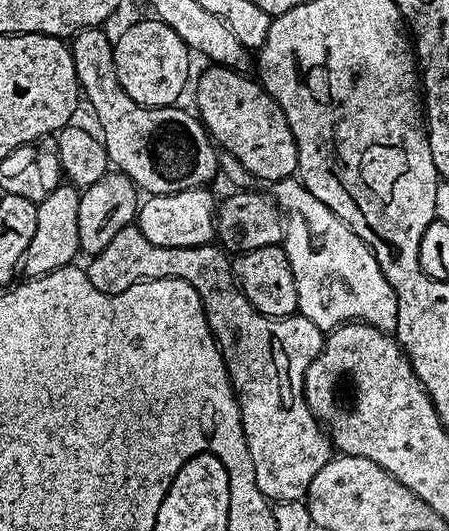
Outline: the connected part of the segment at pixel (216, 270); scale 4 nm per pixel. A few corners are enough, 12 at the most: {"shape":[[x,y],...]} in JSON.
{"shape":[[121,228],[86,263],[97,292],[197,288],[235,390],[257,488],[304,501],[333,443],[307,406],[324,331],[271,318],[215,244]]}

